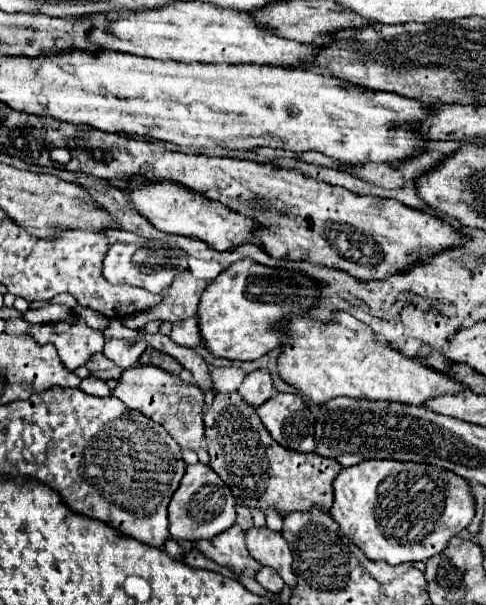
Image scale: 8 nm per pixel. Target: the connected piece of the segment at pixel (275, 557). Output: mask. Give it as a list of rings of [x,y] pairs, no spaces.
[[[253,527],[247,533],[247,549],[261,565],[275,569],[285,581],[285,585],[289,585],[291,589],[297,585],[297,579],[291,569],[293,553],[281,533],[275,533],[267,527],[265,529]]]

